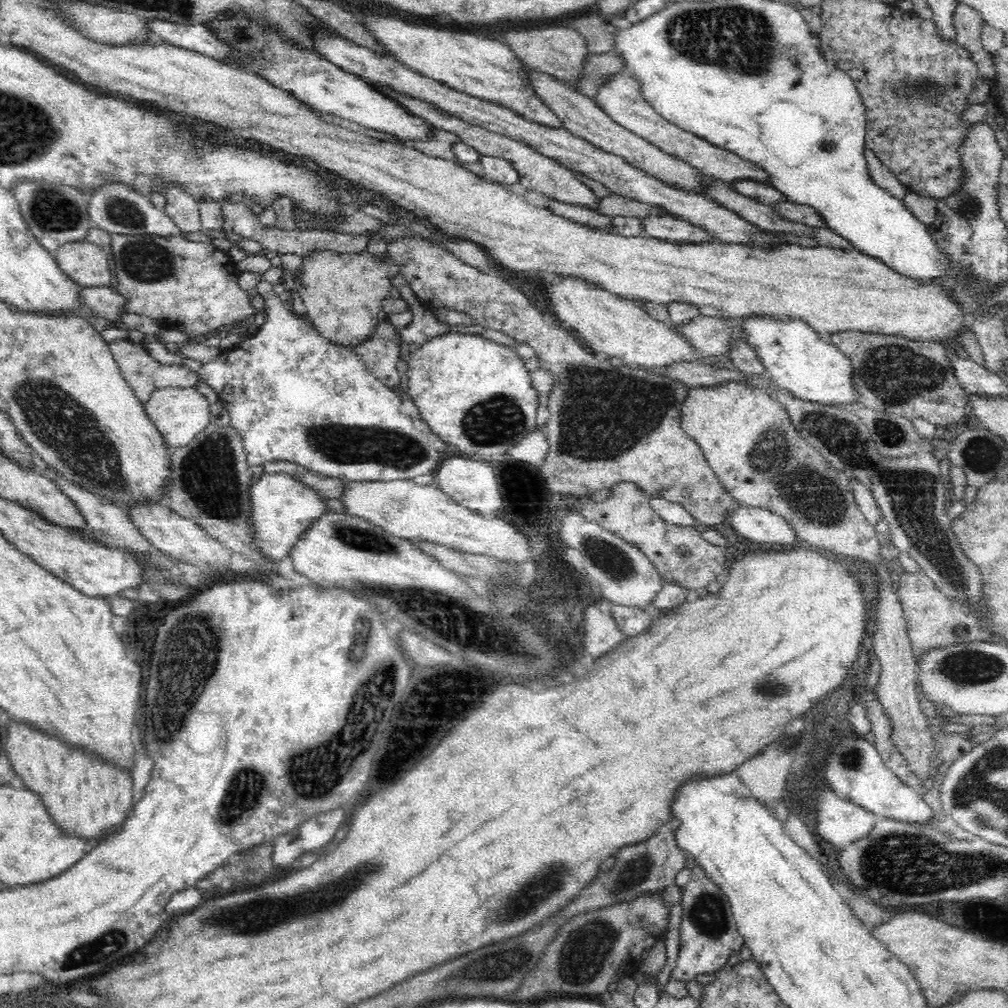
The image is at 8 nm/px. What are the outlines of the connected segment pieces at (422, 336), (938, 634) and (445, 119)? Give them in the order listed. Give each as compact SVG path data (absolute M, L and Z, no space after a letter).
M401 274L391 276L391 284L400 292L401 298L407 303L408 310L412 311L412 322L404 328L398 329L402 343L412 344L413 347L422 346L436 336L444 336L449 333L450 325L438 321L438 318L424 307L407 280Z
M920 569L914 574L904 572L900 577L900 586L897 595L902 609L904 609L905 623L912 645L912 654L917 663L922 660L922 654L928 654L934 648L946 648L952 644L966 644L977 640L987 640L994 643L990 633L983 632L984 625L980 625L971 614L962 608L958 602L950 600L948 595L942 593L933 581Z
M372 83L372 86L391 100L396 100L405 110L410 111L412 115L424 119L433 128L456 134L462 142L475 148L481 156L495 156L510 161L518 171L519 182L523 183L524 188L536 190L549 199L558 200L559 202L582 206L584 209L592 211L599 210L599 199L596 198L596 194L594 194L592 189L576 178L574 170L566 168L553 158L540 154L540 152L522 142L460 120L457 116L444 112L428 102L398 93L394 89L386 87L386 84Z

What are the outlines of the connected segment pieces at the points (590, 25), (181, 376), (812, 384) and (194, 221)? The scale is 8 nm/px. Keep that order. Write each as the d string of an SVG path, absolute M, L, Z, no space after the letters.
M598 16L577 18L573 21L573 28L586 39L586 48L589 54L608 53L614 49L614 32L617 25L610 26Z
M128 338L108 342L108 347L112 351L113 357L116 359L120 371L122 371L122 375L124 375L124 378L128 381L128 384L132 387L132 390L144 406L156 389L195 386L199 380L198 373L190 370L186 365L161 364L156 361L146 349L142 348L140 344L134 344Z
M748 315L742 319L743 331L746 341L736 340L729 349L731 361L742 373L762 374L768 372L773 384L780 389L790 391L796 398L820 403L824 405L834 405L844 408L850 403L857 402L857 396L853 387L852 365L850 359L832 345L828 339L821 336L816 329L812 329L806 321L802 319L772 319L772 317L762 317L760 315Z
M156 182L158 189L162 187L162 194L166 197L165 212L179 226L181 232L200 232L203 229L199 204L188 195L185 188L177 182Z

